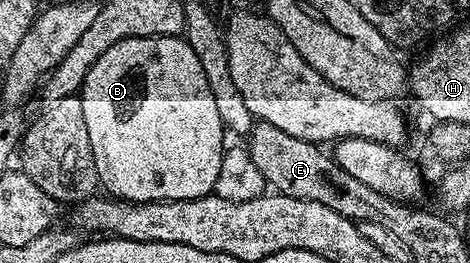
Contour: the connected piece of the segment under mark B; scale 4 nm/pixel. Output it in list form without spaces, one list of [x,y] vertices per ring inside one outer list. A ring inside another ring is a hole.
[[[139,36],[126,38],[98,58],[94,66],[90,66],[90,74],[86,74],[84,87],[78,93],[82,102],[82,115],[86,117],[86,134],[90,134],[90,150],[94,158],[96,173],[100,179],[99,187],[107,195],[118,200],[130,202],[158,202],[159,200],[189,200],[213,195],[218,182],[218,170],[222,170],[222,158],[226,147],[226,129],[218,114],[218,102],[214,102],[214,94],[206,82],[206,73],[202,70],[202,62],[198,62],[198,54],[190,50],[188,41],[180,36]]]

